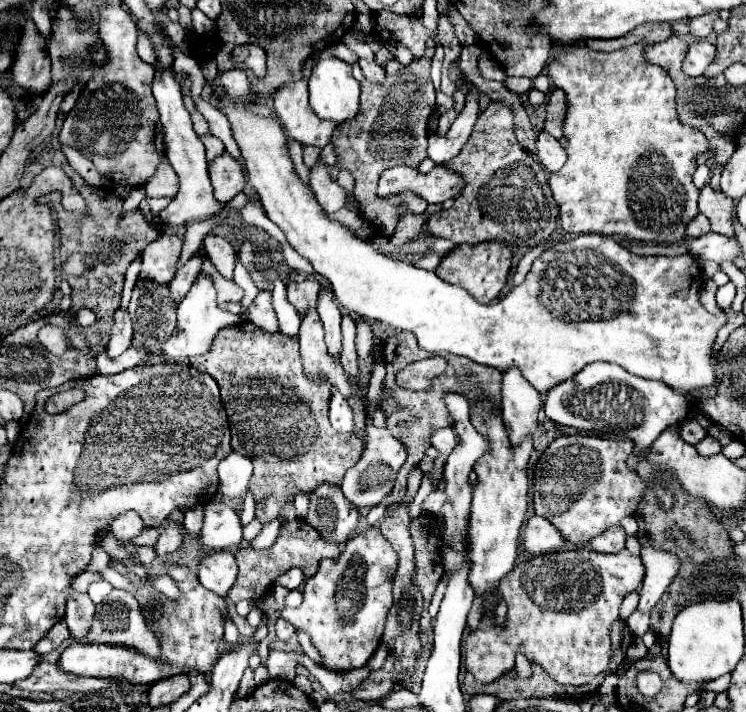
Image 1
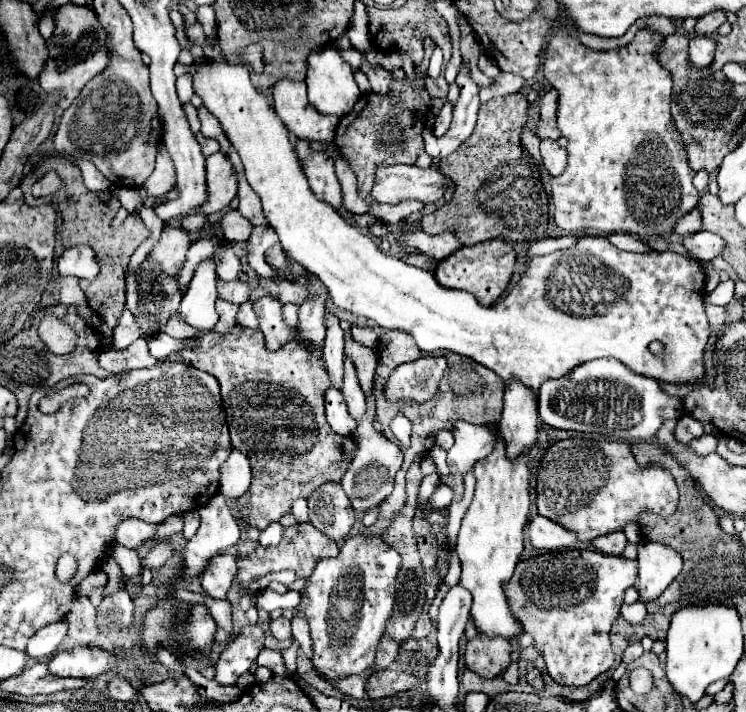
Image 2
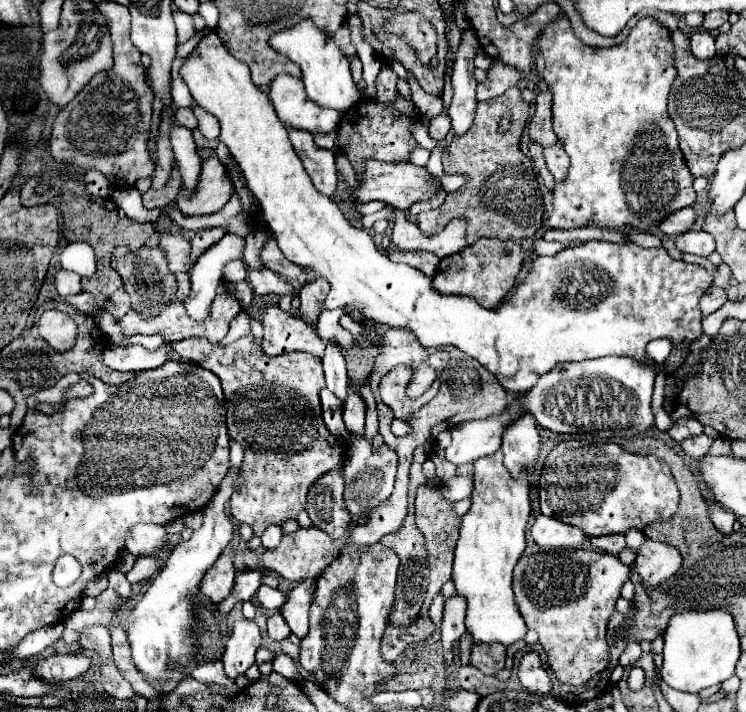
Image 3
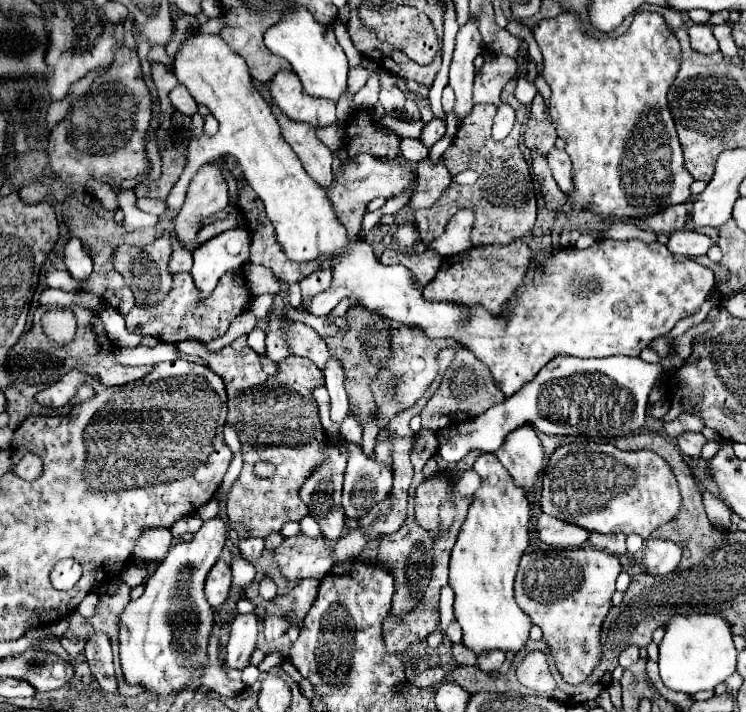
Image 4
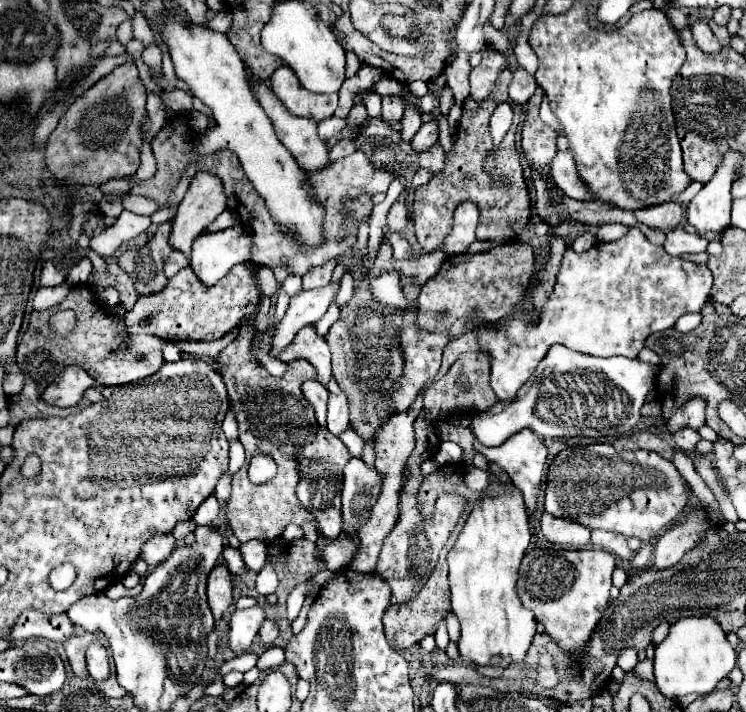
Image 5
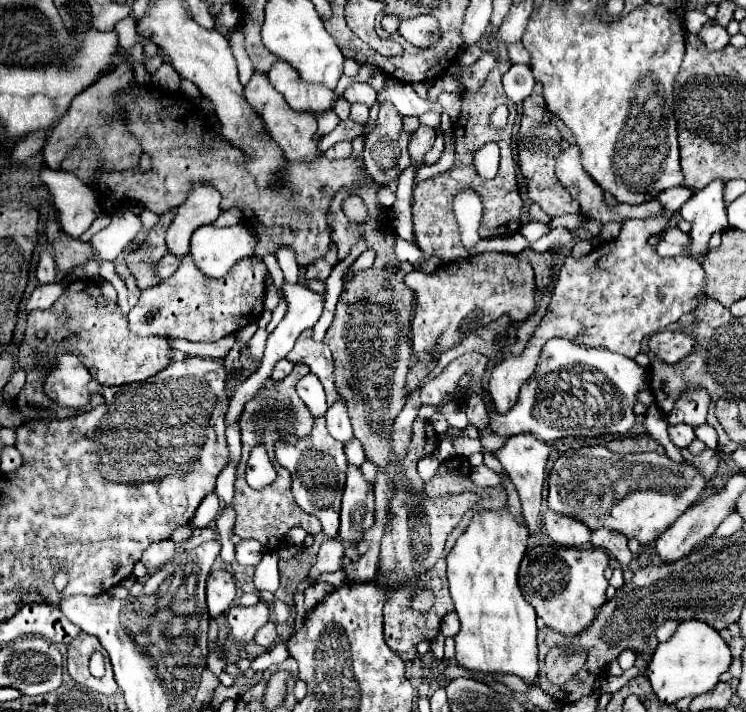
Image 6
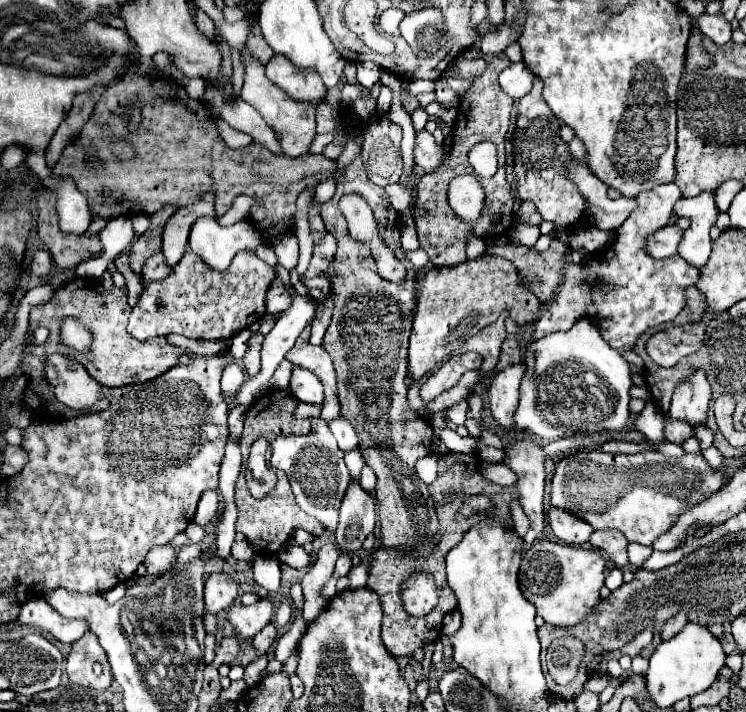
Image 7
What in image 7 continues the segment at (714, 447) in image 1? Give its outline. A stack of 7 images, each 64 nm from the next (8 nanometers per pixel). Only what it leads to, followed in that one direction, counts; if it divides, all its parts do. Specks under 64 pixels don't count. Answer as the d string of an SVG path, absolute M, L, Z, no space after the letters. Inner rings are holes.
M666 414L666 420L664 420L664 436L668 442L674 442L674 444L680 444L684 442L686 438L692 436L692 428L688 422L682 422L682 420L670 420L668 414Z

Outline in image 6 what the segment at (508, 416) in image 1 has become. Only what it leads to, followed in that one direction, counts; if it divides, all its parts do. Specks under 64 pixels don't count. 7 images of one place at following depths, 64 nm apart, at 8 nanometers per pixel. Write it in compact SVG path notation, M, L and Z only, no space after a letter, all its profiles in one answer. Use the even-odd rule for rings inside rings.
M532 434L510 436L502 450L492 452L500 460L502 468L508 472L512 484L516 486L516 490L520 494L520 502L522 502L522 510L524 510L524 518L526 518L530 535L542 529L540 506L542 506L542 490L544 490L544 468L546 468L546 460L548 460L550 452L552 452L552 446L548 446L546 442L536 440Z

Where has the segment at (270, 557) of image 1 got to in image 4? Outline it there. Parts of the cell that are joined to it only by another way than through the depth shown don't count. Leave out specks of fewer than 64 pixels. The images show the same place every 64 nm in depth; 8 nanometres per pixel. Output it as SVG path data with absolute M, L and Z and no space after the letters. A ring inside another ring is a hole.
M306 534L286 538L276 550L276 558L282 576L288 580L322 580L332 568L332 556L328 556L328 546L322 536L316 540Z

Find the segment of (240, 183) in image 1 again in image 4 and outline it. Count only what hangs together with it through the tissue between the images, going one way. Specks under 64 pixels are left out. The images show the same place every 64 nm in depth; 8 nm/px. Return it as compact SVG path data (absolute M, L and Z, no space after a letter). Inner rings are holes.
M212 164L202 166L192 178L184 206L174 220L176 240L184 248L192 250L196 234L202 228L202 220L224 210L226 206L228 206L228 186L222 172L218 168L212 168Z

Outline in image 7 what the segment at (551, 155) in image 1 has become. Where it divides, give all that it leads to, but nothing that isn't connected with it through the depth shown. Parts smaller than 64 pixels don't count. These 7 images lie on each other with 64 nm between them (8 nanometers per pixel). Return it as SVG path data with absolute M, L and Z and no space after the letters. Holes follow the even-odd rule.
M572 158L572 164L568 166L568 176L572 176L580 192L588 196L588 222L600 230L616 230L630 216L632 208L636 208L634 198L620 196L618 200L610 200L606 194L608 186L586 166L578 164L576 158Z

